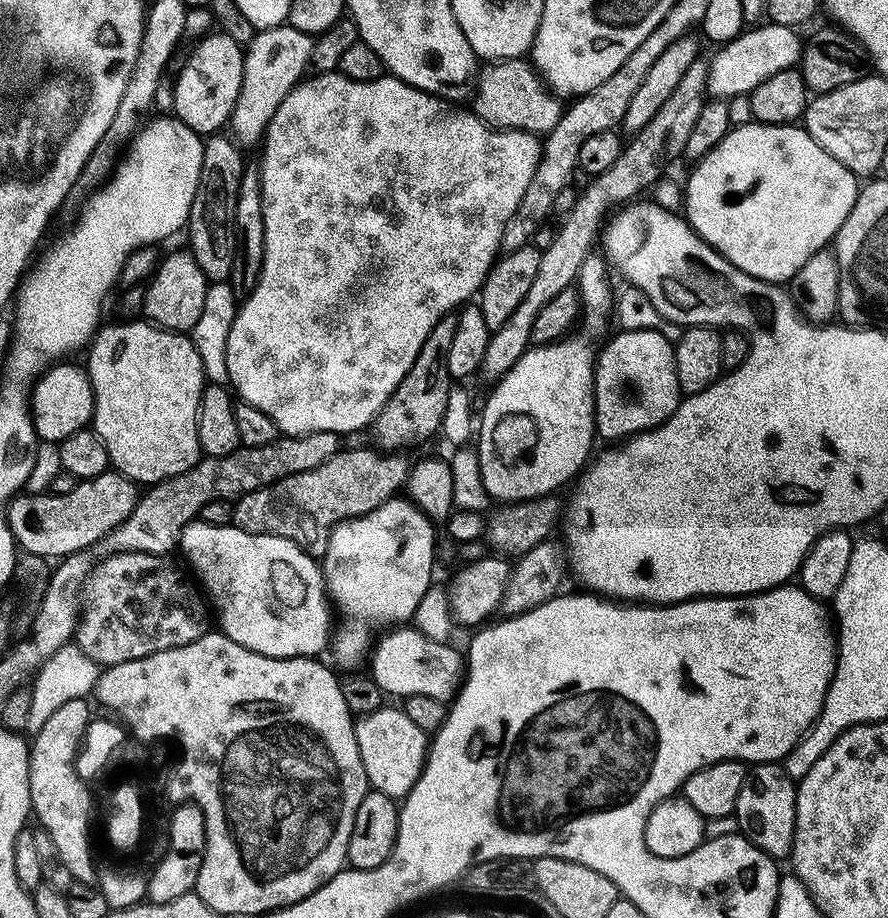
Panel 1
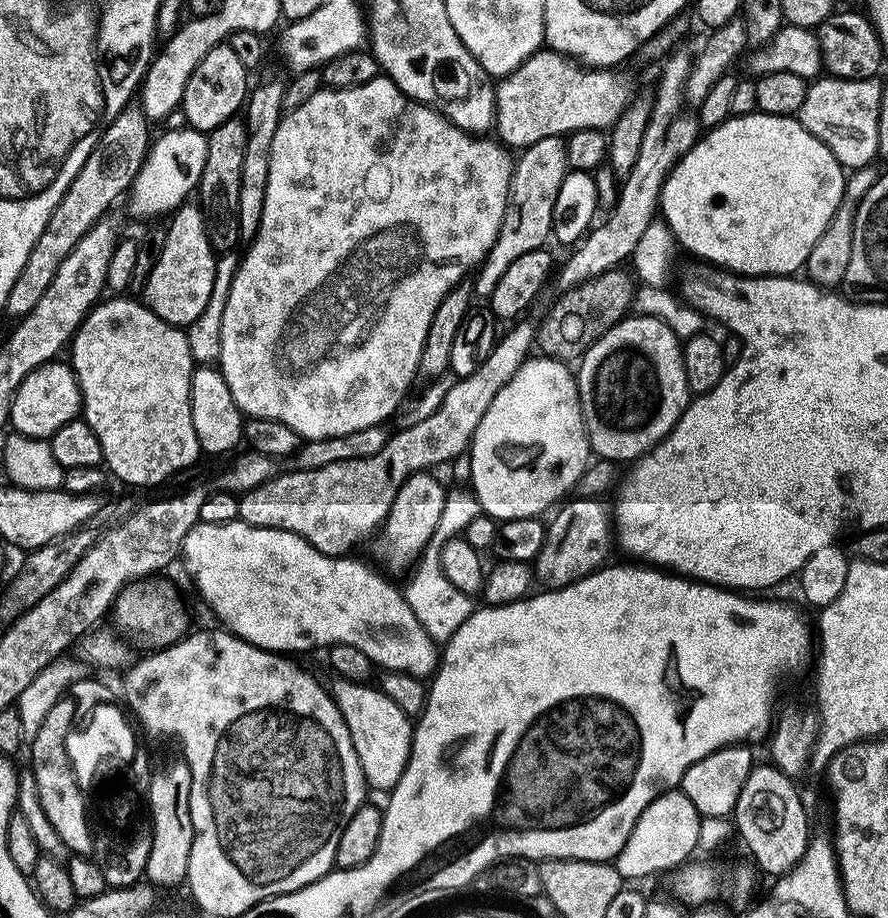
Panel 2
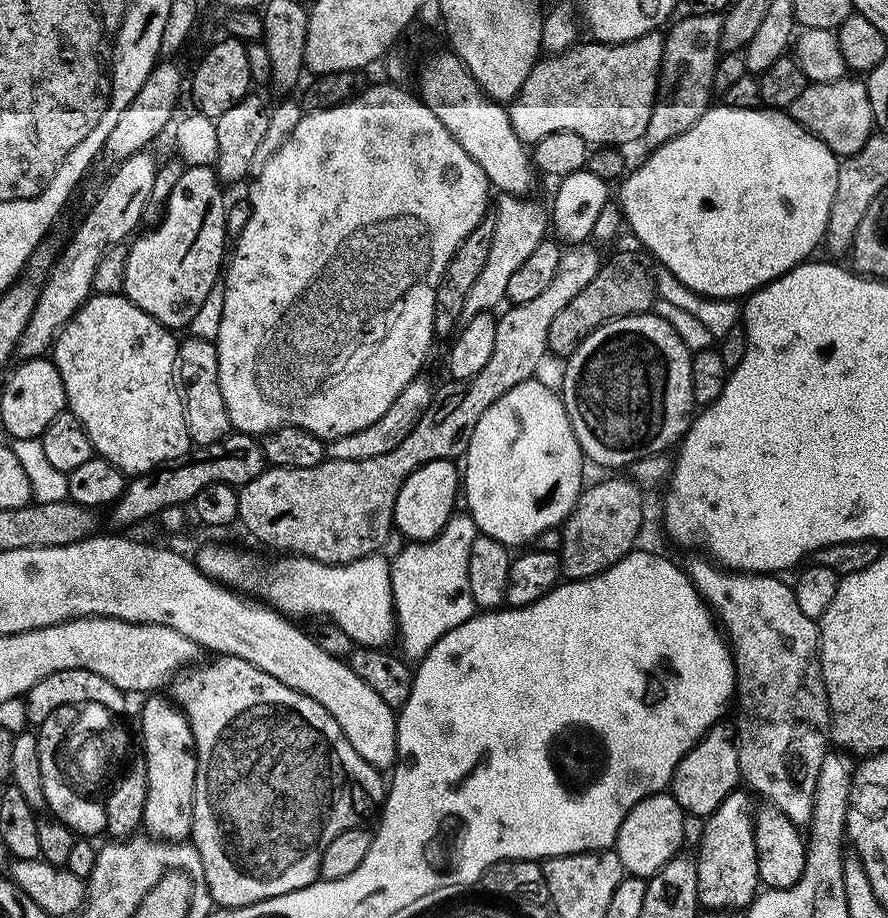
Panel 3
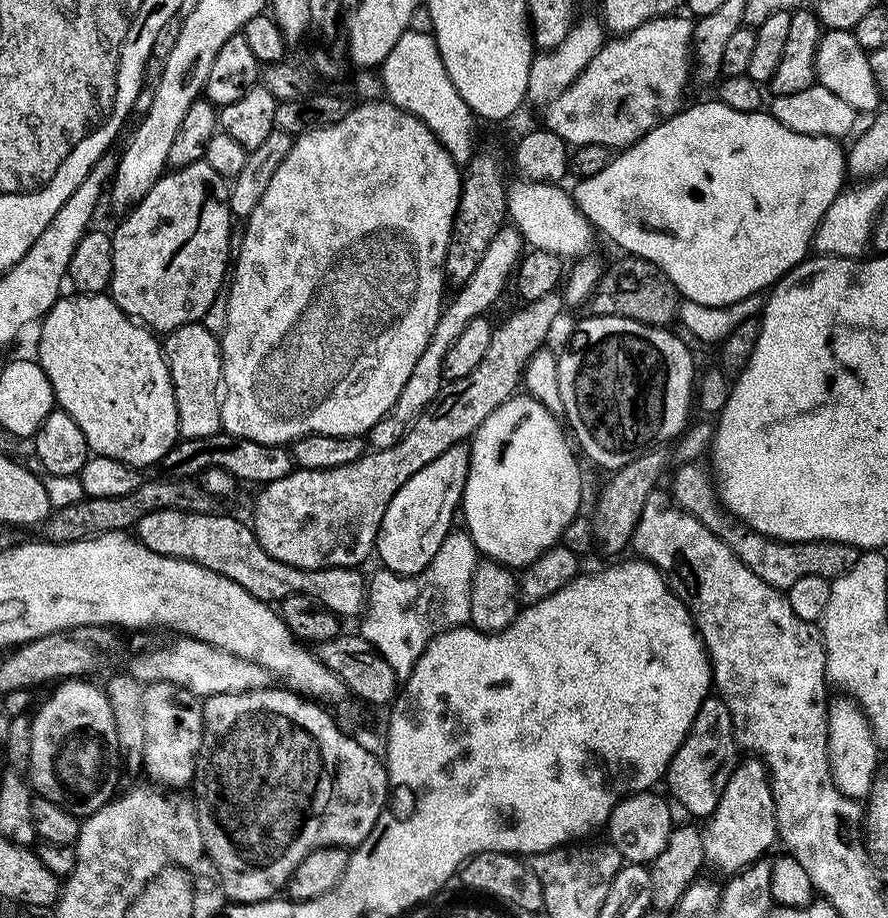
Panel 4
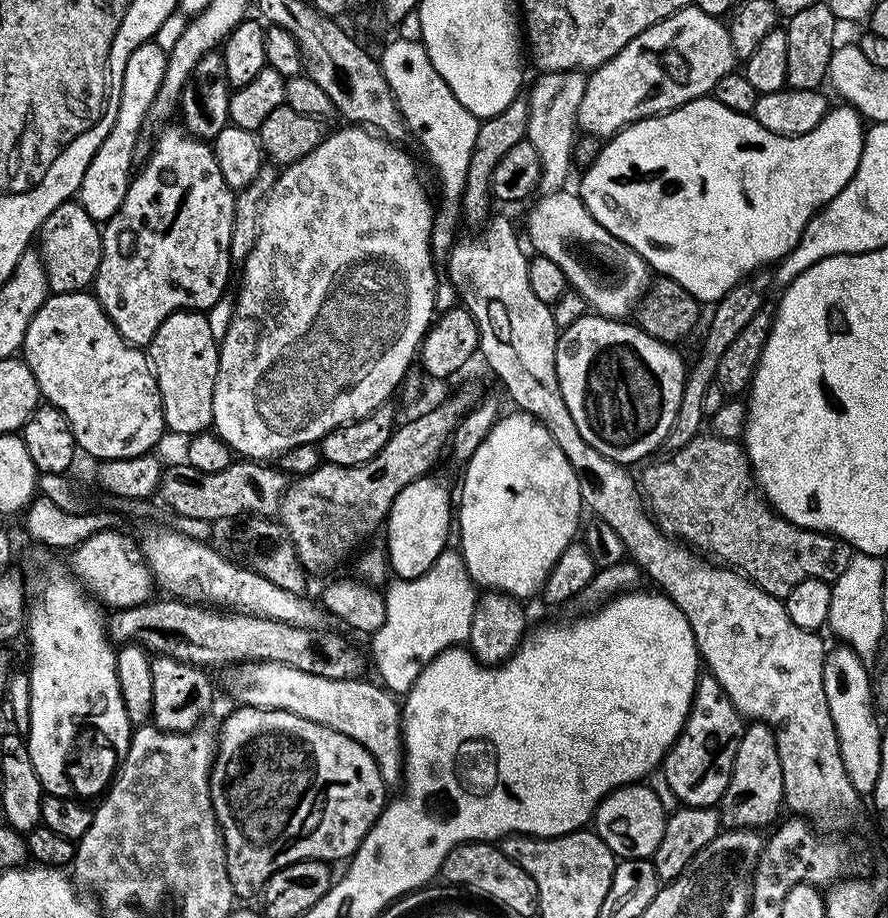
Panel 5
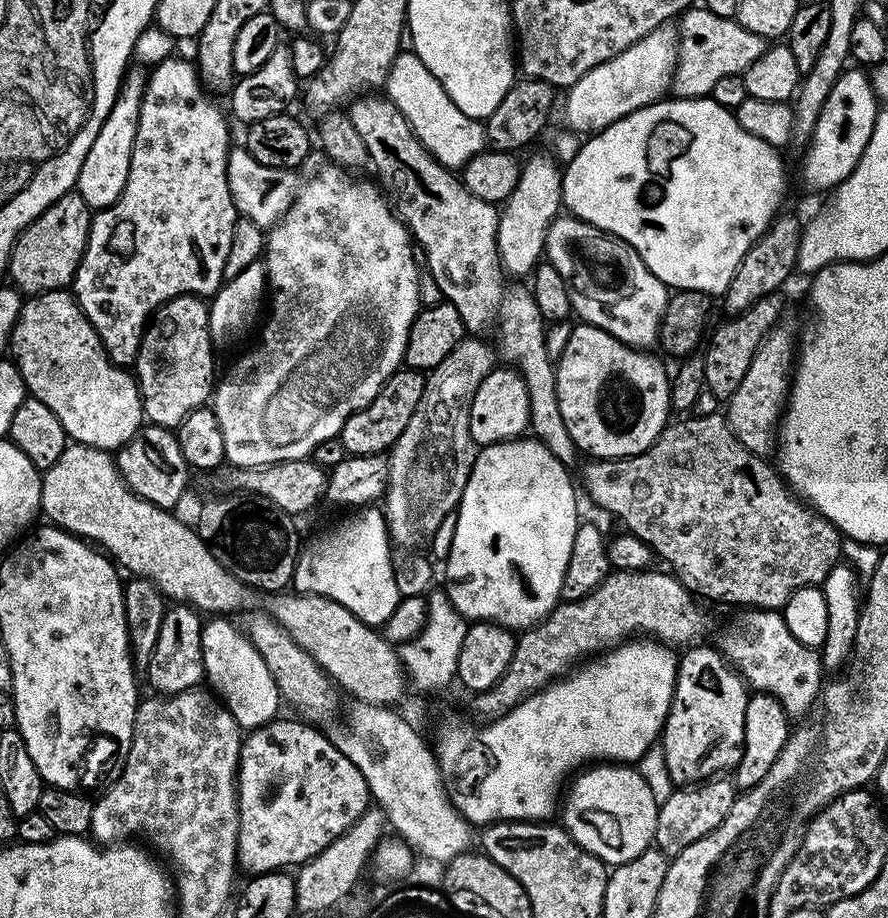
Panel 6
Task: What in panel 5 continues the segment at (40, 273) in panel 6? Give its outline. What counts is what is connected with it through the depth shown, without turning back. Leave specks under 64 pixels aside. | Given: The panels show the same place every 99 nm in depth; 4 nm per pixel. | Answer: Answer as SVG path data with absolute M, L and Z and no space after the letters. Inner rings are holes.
M75 199L58 206L58 210L46 218L38 233L38 251L46 270L49 293L86 292L95 285L98 266L102 262L101 231L101 225Z

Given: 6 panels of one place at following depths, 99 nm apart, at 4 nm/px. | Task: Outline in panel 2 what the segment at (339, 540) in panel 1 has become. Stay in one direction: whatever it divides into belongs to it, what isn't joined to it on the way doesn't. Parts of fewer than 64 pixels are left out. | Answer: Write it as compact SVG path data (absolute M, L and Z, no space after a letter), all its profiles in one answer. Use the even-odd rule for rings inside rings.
M428 472L414 473L404 483L402 490L398 490L398 498L394 498L394 506L390 510L388 519L382 525L384 540L388 544L382 545L380 552L388 556L384 560L385 566L383 567L389 573L400 572L403 568L411 569L414 561L430 542L431 535L434 534L435 527L439 524L446 488L432 476L435 475Z

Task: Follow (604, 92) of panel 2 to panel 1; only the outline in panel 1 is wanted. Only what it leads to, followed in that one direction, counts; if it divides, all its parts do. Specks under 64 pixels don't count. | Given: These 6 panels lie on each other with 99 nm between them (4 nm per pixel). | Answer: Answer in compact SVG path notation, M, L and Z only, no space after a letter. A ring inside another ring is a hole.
M524 58L485 63L475 77L471 100L471 111L485 120L491 128L501 130L517 128L523 132L547 134L558 122L562 111L561 97L550 91L548 85L541 80L540 73Z

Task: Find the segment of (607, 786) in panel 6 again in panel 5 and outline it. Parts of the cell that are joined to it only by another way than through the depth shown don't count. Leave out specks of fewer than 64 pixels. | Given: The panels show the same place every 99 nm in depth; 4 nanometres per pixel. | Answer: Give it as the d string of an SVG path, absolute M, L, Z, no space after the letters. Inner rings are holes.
M647 783L627 784L624 788L614 789L596 807L594 831L602 838L602 842L606 842L606 846L610 846L617 858L642 860L650 858L658 850L665 819L662 803Z

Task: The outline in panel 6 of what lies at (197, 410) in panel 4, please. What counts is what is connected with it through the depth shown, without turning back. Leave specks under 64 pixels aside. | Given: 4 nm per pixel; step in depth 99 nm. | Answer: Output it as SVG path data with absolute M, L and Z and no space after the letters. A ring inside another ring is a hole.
M179 296L157 308L136 355L134 375L140 387L144 419L159 428L180 427L182 418L205 407L214 392L212 332L208 329L209 305L199 296Z

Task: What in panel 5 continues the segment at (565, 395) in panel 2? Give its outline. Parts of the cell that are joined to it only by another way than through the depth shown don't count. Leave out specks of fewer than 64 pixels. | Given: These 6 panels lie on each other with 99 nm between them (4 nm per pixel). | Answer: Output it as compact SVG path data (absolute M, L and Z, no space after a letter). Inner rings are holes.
M512 410L509 416L501 415L482 446L466 461L465 468L468 469L464 472L460 496L458 492L458 551L469 578L477 589L505 592L521 602L527 601L527 596L539 597L554 562L577 539L582 524L582 501L574 466L566 462L566 454L562 454L544 423L529 412Z

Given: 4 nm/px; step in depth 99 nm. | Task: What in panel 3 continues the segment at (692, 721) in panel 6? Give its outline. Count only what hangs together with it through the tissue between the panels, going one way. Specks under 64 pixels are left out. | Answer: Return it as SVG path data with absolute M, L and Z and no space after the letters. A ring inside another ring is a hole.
M718 722L678 762L672 775L670 794L687 815L706 818L722 806L731 792L737 791L741 780L735 731L729 725L727 728L724 722Z

